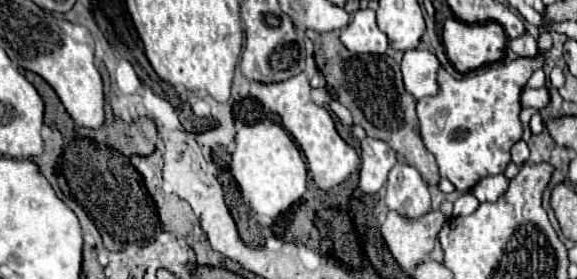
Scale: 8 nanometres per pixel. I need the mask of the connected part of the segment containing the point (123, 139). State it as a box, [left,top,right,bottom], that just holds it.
[81,116,158,156]

